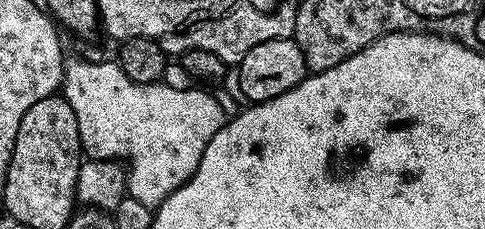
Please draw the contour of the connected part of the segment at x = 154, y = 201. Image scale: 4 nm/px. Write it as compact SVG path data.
M76 59L72 63L71 60L64 68L62 98L78 117L83 154L93 159L126 161L128 195L153 209L159 207L171 191L181 187L197 171L206 145L228 120L209 90L198 87L174 89L163 81L132 81L116 61L91 63L88 59Z

